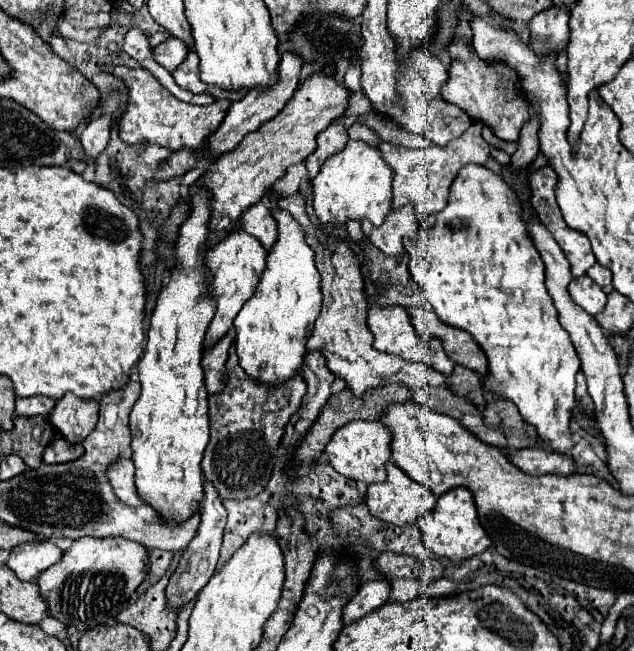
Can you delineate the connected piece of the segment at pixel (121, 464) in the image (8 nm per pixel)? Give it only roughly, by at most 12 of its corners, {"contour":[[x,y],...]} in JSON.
{"contour":[[132,459],[108,467],[118,499],[130,507],[146,505],[134,485]]}

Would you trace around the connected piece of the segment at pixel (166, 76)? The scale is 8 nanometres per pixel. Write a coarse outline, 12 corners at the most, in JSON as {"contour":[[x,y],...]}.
{"contour":[[134,27],[124,37],[124,51],[158,77],[176,99],[196,105],[214,101],[176,85],[162,65],[154,61],[146,31]]}

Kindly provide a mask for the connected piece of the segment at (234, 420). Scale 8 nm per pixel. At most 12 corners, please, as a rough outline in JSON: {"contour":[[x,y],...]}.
{"contour":[[230,347],[202,471],[222,499],[270,481],[306,381],[268,389]]}

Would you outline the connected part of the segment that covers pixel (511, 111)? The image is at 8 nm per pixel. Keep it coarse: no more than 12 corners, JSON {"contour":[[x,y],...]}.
{"contour":[[468,11],[448,45],[442,97],[498,139],[518,141],[530,107],[500,61],[474,53]]}

